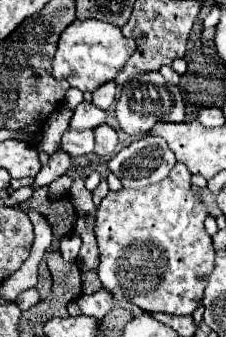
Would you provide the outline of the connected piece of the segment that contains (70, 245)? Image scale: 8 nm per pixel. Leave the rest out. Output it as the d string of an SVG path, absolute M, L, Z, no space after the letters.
M69 234L69 236L65 236L65 238L61 240L59 252L61 252L61 256L69 262L69 260L75 260L75 258L77 258L79 248L81 248L81 238L79 238L77 234Z

